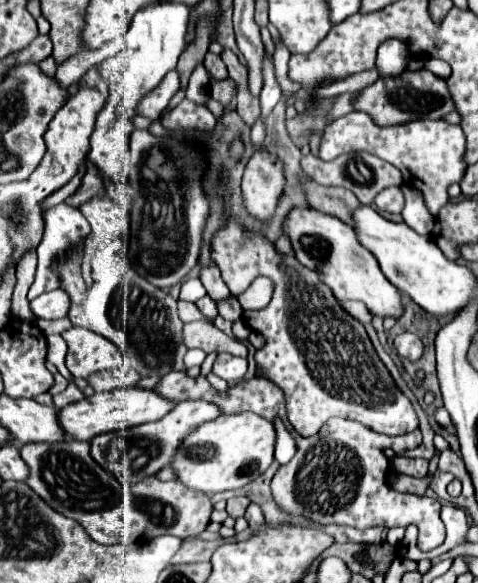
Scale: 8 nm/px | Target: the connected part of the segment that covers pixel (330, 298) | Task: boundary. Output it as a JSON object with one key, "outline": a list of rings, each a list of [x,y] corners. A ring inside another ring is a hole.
{"outline":[[[221,176],[217,192],[223,198],[223,216],[225,224],[213,234],[211,240],[211,258],[219,266],[221,276],[225,284],[229,286],[231,294],[239,295],[247,290],[247,286],[257,278],[265,276],[273,280],[273,298],[269,306],[265,306],[259,312],[243,312],[243,320],[247,326],[251,326],[255,332],[263,334],[267,338],[267,344],[255,352],[257,368],[261,368],[263,376],[277,384],[285,392],[285,406],[287,406],[287,418],[293,424],[293,428],[301,436],[311,436],[317,434],[323,422],[327,422],[333,416],[341,416],[347,420],[357,420],[365,424],[367,428],[387,434],[387,436],[399,436],[413,432],[419,426],[417,414],[409,402],[407,396],[397,388],[395,380],[391,378],[389,370],[377,356],[363,324],[349,316],[341,302],[323,286],[323,282],[317,280],[315,270],[307,268],[297,268],[297,258],[291,254],[281,254],[263,234],[247,232],[229,212],[229,198],[231,198],[231,188],[229,188],[229,178]]]}

